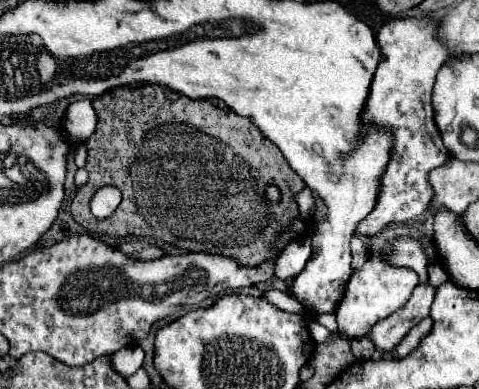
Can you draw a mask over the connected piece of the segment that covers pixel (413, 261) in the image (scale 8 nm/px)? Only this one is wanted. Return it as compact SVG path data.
M406 237L396 241L390 249L386 249L390 255L390 263L394 265L404 265L404 267L412 267L418 275L420 275L420 283L428 282L428 261L424 251L420 249L420 245L416 245L416 241L408 241Z

